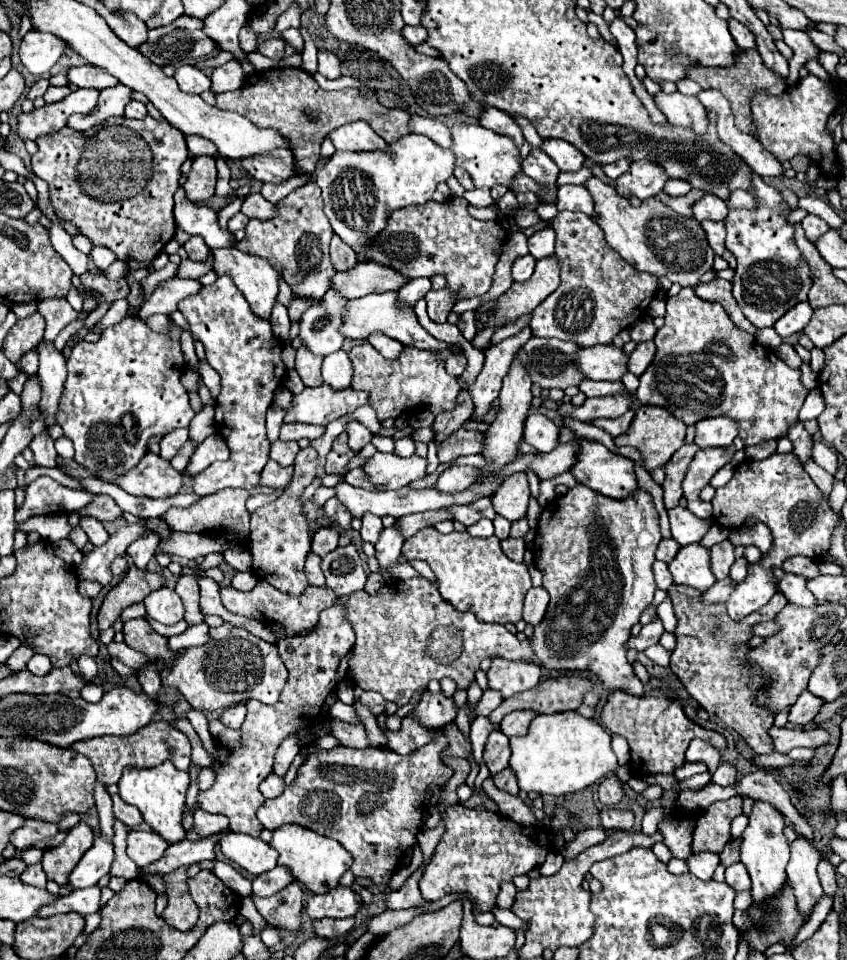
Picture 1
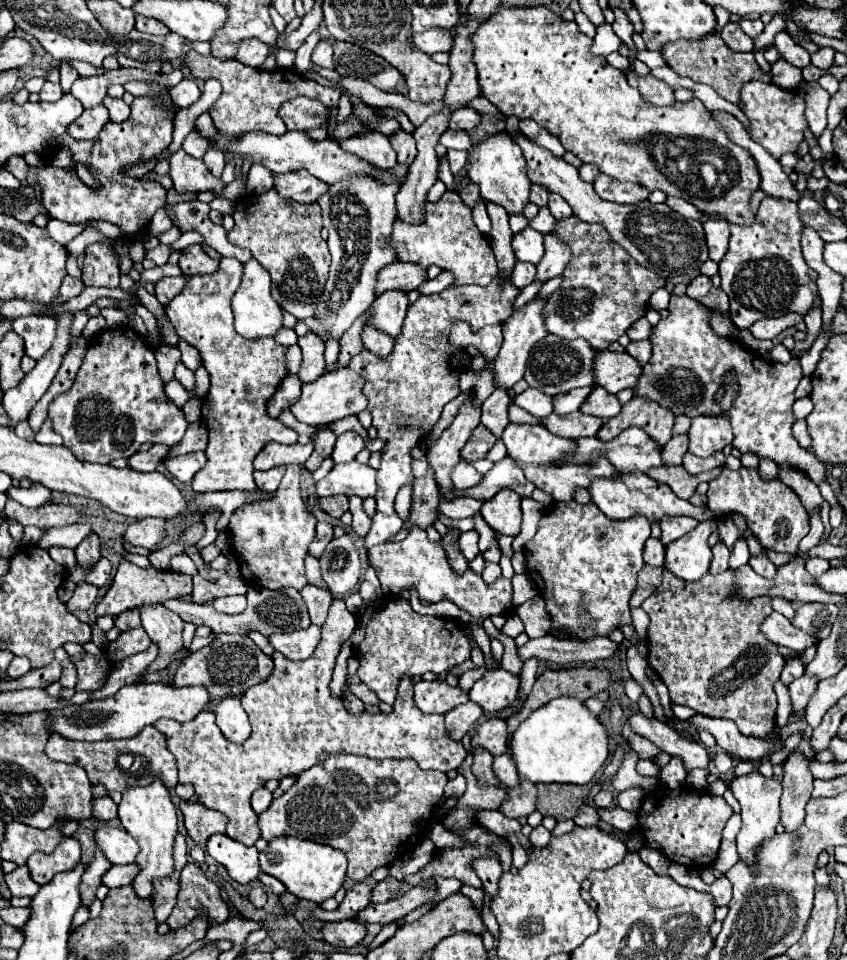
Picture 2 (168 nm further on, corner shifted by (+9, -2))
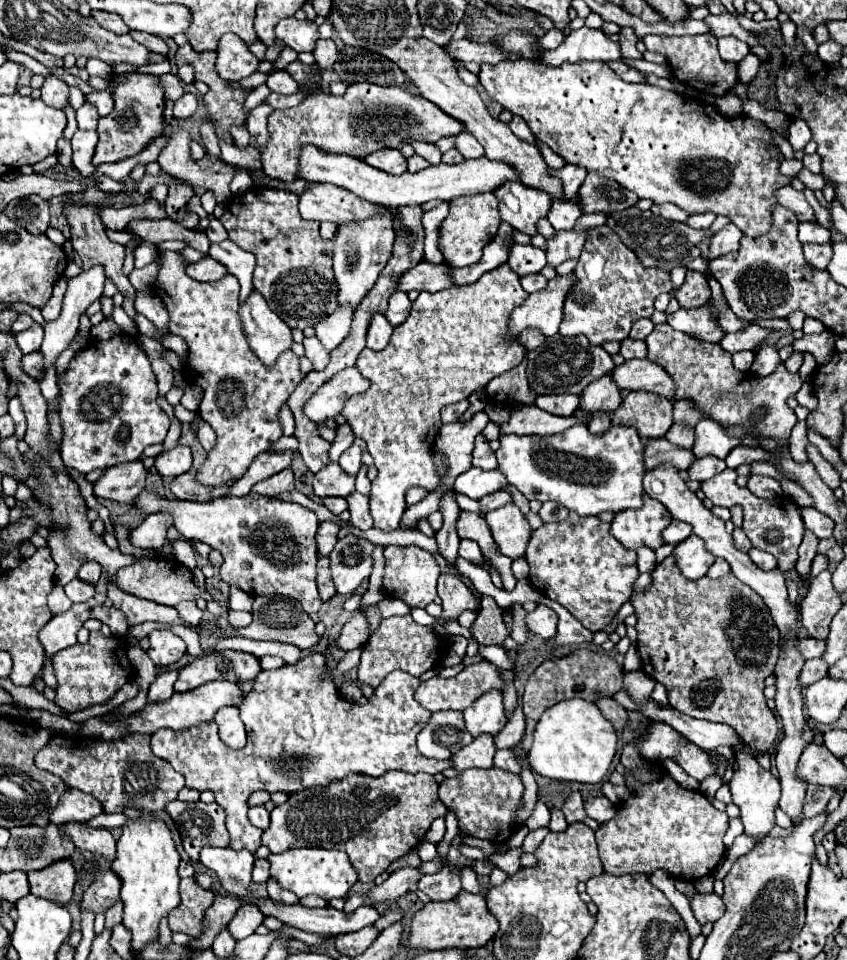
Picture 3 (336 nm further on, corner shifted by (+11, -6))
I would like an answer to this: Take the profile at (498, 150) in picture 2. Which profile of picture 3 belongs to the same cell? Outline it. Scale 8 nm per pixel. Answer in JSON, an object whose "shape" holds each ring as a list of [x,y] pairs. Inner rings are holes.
{"shape":[[[521,182],[503,184],[501,190],[495,190],[495,196],[501,204],[501,220],[527,236],[537,234],[537,222],[547,218],[551,208],[551,196],[547,192],[523,186]]]}

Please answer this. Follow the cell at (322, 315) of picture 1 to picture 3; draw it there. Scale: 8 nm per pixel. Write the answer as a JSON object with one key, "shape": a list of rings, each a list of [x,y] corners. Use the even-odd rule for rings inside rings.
{"shape":[[[369,218],[363,226],[339,226],[333,254],[333,272],[339,282],[339,304],[351,302],[351,306],[357,306],[361,302],[363,294],[371,290],[391,258],[393,242],[395,234],[391,234],[391,222],[387,222],[387,218]]]}

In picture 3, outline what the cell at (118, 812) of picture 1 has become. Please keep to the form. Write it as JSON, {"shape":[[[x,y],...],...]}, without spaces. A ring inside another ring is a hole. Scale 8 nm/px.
{"shape":[[[67,788],[63,792],[63,798],[59,798],[59,804],[51,812],[49,820],[53,824],[63,824],[63,822],[71,822],[71,820],[87,822],[101,812],[103,812],[103,808],[99,806],[99,802],[95,802],[95,798],[91,798],[91,794],[83,794],[81,790]]]}

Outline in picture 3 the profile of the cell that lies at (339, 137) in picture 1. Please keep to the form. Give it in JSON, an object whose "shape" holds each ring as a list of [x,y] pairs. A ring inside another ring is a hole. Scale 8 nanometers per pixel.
{"shape":[[[377,150],[375,154],[369,154],[365,162],[373,168],[379,168],[387,174],[403,174],[407,172],[407,158],[399,150]]]}

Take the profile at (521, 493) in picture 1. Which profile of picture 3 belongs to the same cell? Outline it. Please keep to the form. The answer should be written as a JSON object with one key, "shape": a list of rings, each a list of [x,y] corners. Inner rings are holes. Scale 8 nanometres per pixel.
{"shape":[[[515,504],[487,512],[485,520],[503,556],[511,560],[525,556],[525,548],[531,538],[531,526]]]}

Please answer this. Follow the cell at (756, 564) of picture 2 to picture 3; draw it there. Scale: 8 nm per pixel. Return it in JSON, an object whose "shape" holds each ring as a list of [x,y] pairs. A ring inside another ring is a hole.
{"shape":[[[751,548],[751,550],[749,550],[749,556],[751,556],[751,560],[753,560],[761,570],[773,570],[773,568],[777,568],[777,560],[775,560],[771,554],[763,552],[763,550]]]}

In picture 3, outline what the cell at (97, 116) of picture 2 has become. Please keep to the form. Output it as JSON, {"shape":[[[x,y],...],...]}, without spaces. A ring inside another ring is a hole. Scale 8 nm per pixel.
{"shape":[[[77,130],[71,138],[73,144],[73,166],[81,172],[81,176],[91,176],[97,168],[91,164],[95,144],[97,144],[97,132],[93,130]]]}

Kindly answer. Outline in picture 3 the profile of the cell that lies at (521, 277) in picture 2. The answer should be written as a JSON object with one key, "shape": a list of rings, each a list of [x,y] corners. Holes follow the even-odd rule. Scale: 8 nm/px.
{"shape":[[[531,274],[527,278],[521,278],[521,286],[525,292],[537,292],[537,290],[543,290],[547,286],[547,278],[543,274]]]}

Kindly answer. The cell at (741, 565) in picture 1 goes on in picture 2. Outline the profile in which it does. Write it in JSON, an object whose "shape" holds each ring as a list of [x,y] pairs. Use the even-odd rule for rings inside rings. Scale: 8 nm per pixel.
{"shape":[[[737,540],[737,542],[733,544],[733,548],[731,548],[729,568],[731,568],[731,570],[735,570],[737,566],[747,564],[747,562],[749,562],[749,558],[751,558],[751,554],[749,554],[749,550],[747,550],[747,542],[745,542],[745,540]]]}

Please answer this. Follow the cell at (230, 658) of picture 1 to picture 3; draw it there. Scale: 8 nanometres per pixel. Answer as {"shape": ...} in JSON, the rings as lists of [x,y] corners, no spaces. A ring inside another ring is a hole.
{"shape":[[[235,650],[211,652],[179,670],[175,692],[189,692],[211,680],[231,680],[231,682],[255,680],[259,672],[261,672],[259,660],[253,654]]]}

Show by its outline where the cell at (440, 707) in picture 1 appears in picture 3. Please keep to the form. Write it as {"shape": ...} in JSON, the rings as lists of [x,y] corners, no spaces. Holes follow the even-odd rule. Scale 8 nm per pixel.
{"shape":[[[479,662],[479,664],[471,664],[471,666],[465,666],[457,676],[453,678],[441,678],[441,676],[435,676],[427,682],[421,682],[419,690],[415,692],[415,700],[427,708],[429,712],[439,712],[439,710],[465,710],[469,708],[479,696],[483,696],[485,692],[489,690],[497,690],[497,692],[503,692],[503,680],[501,680],[501,674],[499,674],[499,668],[493,666],[491,662]]]}

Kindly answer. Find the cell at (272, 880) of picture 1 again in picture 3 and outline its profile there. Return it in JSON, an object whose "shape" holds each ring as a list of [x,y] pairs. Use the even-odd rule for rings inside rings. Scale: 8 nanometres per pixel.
{"shape":[[[243,904],[243,908],[239,908],[237,916],[231,920],[231,924],[227,926],[229,928],[229,934],[235,938],[235,940],[243,940],[247,936],[251,936],[255,932],[255,928],[263,922],[263,914],[257,906],[251,906],[251,904]]]}

